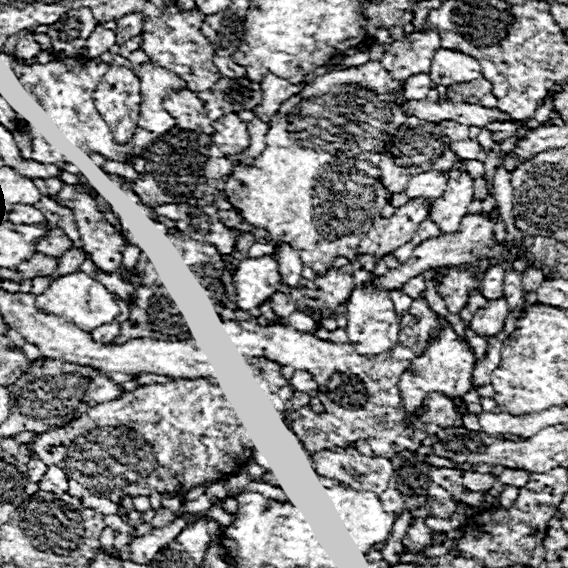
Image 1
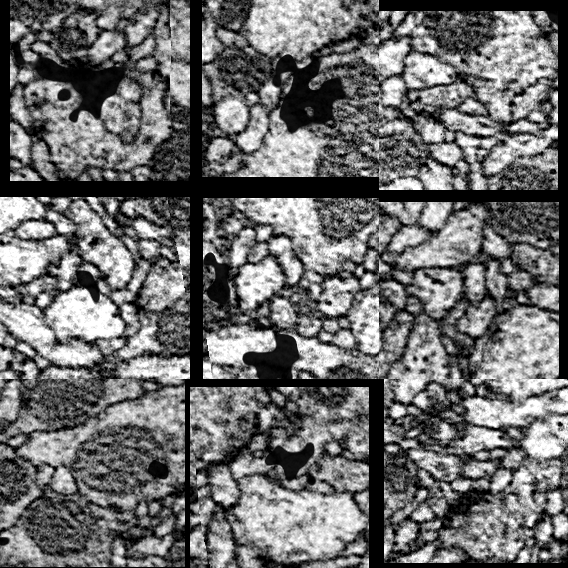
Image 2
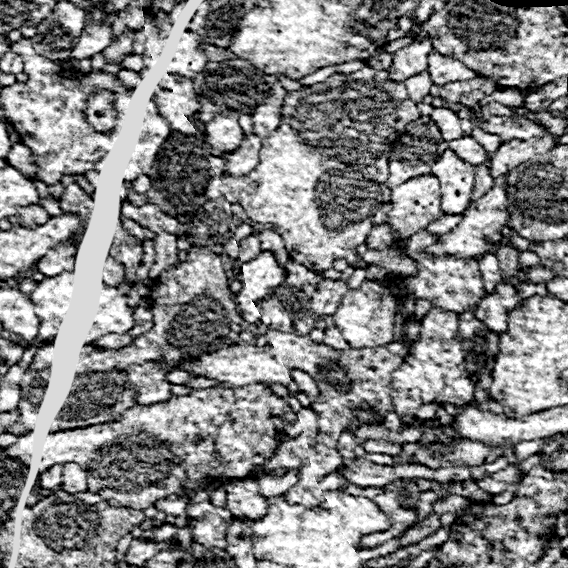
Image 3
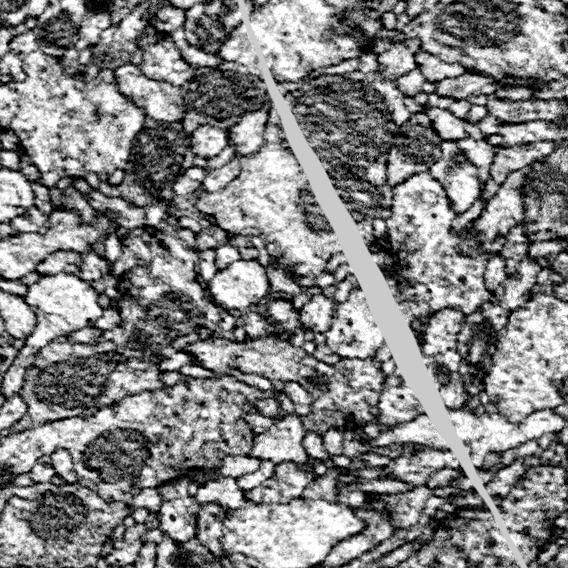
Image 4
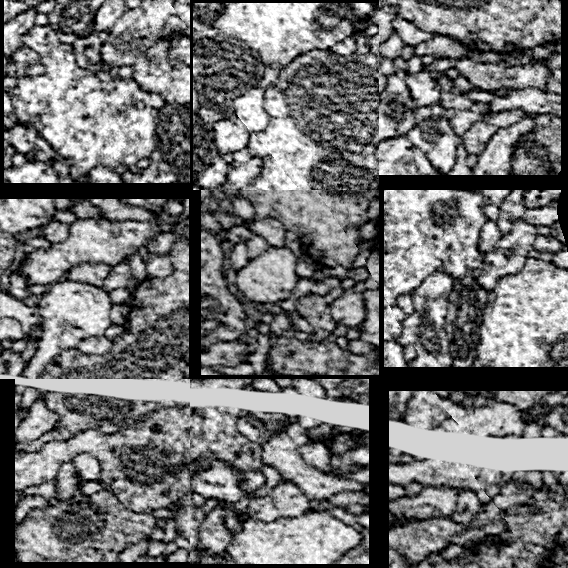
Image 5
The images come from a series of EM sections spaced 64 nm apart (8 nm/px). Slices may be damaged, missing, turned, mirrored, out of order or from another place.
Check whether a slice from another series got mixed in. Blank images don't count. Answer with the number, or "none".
none

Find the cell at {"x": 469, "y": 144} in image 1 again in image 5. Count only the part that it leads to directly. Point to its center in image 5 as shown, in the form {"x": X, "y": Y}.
{"x": 461, "y": 120}

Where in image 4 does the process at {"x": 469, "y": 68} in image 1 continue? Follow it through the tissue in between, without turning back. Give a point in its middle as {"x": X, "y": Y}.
{"x": 435, "y": 70}

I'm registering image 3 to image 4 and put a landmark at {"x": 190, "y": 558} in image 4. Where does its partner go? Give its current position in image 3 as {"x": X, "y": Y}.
{"x": 214, "y": 563}

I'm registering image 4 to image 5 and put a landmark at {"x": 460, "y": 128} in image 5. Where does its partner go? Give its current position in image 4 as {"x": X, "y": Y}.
{"x": 483, "y": 161}

